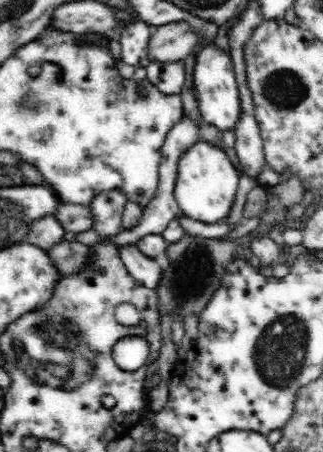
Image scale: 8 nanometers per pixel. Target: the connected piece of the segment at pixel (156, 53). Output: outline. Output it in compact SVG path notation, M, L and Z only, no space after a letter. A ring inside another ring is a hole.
M179 20L157 27L146 51L150 61L177 62L189 56L200 42L200 33L192 28L191 22Z

